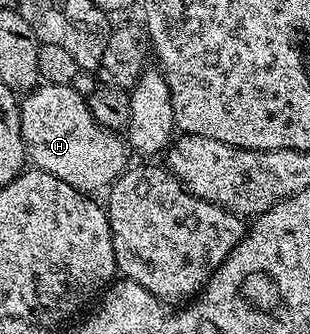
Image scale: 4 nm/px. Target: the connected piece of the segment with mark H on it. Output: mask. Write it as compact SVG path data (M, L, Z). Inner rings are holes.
M39 83L38 87L25 93L21 101L22 136L29 163L35 169L68 182L68 186L78 188L87 194L97 193L97 188L105 189L118 179L127 167L128 144L117 131L107 130L94 120L87 104L87 97L77 92L77 87L68 84Z

